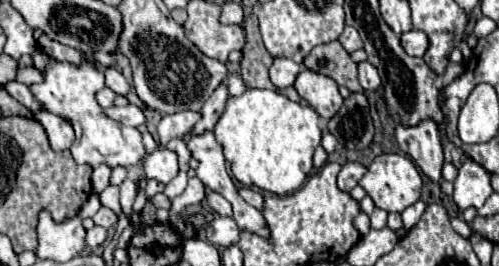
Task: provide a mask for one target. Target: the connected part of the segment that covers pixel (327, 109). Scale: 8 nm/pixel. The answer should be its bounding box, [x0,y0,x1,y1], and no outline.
[295,68,343,120]

